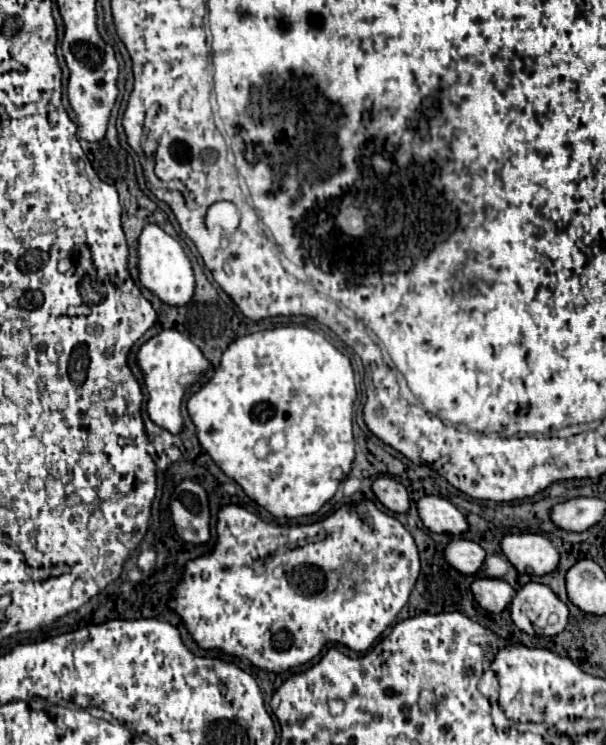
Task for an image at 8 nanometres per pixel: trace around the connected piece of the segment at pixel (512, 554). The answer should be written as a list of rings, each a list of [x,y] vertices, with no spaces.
[[[538,533],[506,535],[502,539],[502,551],[508,561],[526,575],[552,573],[560,563],[560,553],[550,539]]]

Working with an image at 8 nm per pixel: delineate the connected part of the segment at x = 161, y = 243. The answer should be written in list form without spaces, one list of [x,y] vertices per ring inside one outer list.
[[[146,225],[138,239],[138,269],[142,285],[150,289],[154,295],[158,295],[160,301],[164,301],[166,305],[182,307],[192,299],[196,289],[192,263],[184,253],[182,245],[166,231],[162,231],[158,225]]]

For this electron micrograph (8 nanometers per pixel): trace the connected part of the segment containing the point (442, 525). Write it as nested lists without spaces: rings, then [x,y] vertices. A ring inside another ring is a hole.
[[[422,497],[418,501],[418,513],[424,525],[434,533],[462,535],[468,531],[466,517],[450,501],[442,497]]]

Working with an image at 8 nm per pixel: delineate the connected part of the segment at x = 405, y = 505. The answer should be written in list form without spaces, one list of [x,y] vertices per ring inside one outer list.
[[[380,477],[372,485],[376,497],[380,499],[382,505],[386,505],[394,513],[406,513],[410,509],[410,495],[406,487],[390,477]]]

